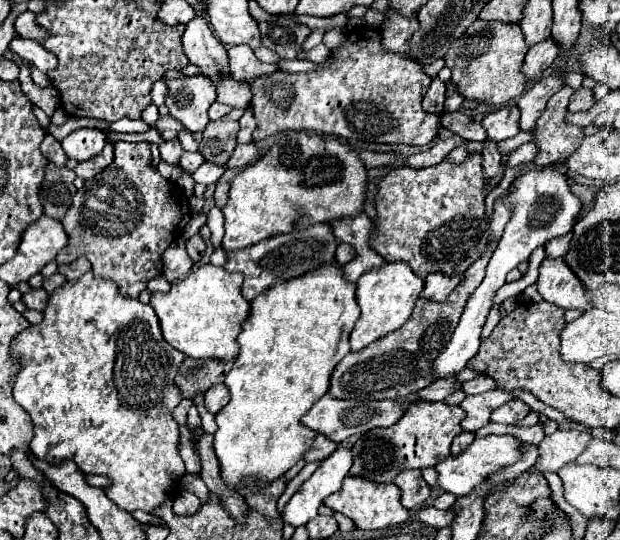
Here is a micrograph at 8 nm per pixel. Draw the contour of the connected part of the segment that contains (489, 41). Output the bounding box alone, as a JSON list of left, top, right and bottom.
[444,20,528,106]

